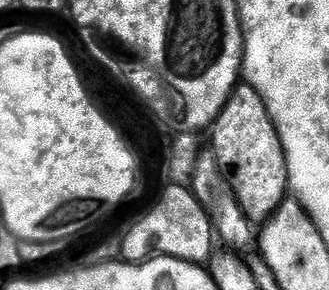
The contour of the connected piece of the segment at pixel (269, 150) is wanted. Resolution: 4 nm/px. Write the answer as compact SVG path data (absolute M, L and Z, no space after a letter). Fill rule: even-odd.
M237 86L227 105L220 110L210 133L214 135L216 160L227 178L228 175L232 178L230 191L240 203L240 208L253 221L267 220L284 202L290 188L284 146L280 144L280 134L276 131L263 96L253 87Z

